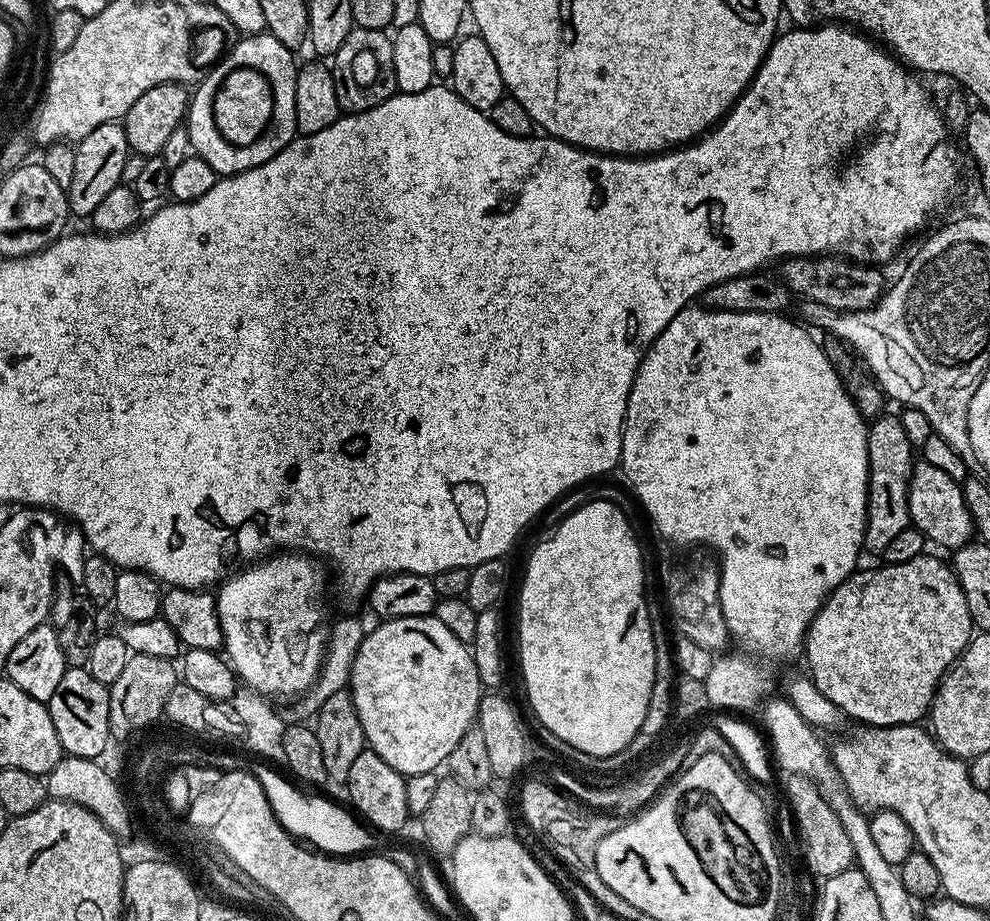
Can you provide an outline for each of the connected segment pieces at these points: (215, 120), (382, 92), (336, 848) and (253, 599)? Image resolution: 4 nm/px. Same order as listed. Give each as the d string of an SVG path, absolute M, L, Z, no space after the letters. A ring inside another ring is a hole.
M232 68L232 72L228 72L222 82L218 82L216 92L212 94L212 132L234 132L234 138L220 134L226 138L226 142L230 142L230 148L234 146L234 150L246 148L250 144L254 146L274 124L276 108L278 102L274 98L274 84L264 68Z
M353 27L352 32L342 42L342 46L336 52L331 61L332 77L334 78L334 90L338 94L338 106L341 113L365 112L374 106L378 106L384 100L397 95L396 75L394 74L394 46L392 36L387 31L378 28Z
M258 764L255 767L253 766L252 773L262 786L263 792L266 794L267 800L270 802L271 808L274 810L280 824L284 829L288 830L291 835L299 836L298 834L300 834L304 836L305 838L302 838L305 841L310 840L313 843L311 845L321 853L344 858L364 854L373 849L371 847L374 844L374 838L372 836L374 834L353 813L350 813L350 815L344 812L340 807L326 800L316 800L304 796L292 783L288 782L284 777L280 776L268 766L262 764Z
M284 550L279 554L269 555L267 558L261 559L259 562L253 563L245 572L240 572L237 576L229 575L227 579L219 585L220 592L215 593L216 597L216 613L220 619L222 626L222 634L224 635L223 655L229 664L232 665L239 683L246 687L252 688L258 695L271 698L271 696L288 696L287 698L296 698L305 693L316 681L321 668L325 662L325 649L328 647L330 624L324 621L324 608L320 605L320 599L324 596L324 572L316 564L317 561L311 555L301 554L295 550Z

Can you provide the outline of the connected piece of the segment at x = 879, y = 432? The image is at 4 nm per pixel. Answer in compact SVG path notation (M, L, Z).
M881 414L868 424L868 513L864 548L882 554L901 530L910 526L908 487L912 481L914 449L899 415Z

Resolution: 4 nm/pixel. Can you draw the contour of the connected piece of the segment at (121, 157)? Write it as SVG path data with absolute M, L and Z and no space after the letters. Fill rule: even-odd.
M123 123L103 124L94 130L90 130L90 134L86 134L86 138L78 141L74 151L76 154L74 158L74 178L66 189L68 210L73 217L91 218L94 209L104 201L106 194L110 194L110 190L114 190L125 179L124 167L128 164L130 149Z

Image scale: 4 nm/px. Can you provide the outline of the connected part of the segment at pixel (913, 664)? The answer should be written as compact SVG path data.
M921 554L910 558L901 564L884 564L880 568L868 568L857 570L848 576L833 590L828 596L828 601L818 610L818 614L812 619L806 633L806 652L808 648L808 668L813 683L834 704L841 709L845 716L860 720L861 725L873 728L889 728L899 724L914 724L929 715L932 707L932 699L936 696L936 688L940 685L940 680L948 673L949 668L959 660L964 652L964 647L974 635L974 625L970 618L970 610L966 606L966 594L962 594L962 586L956 581L951 567L944 564L936 556Z

